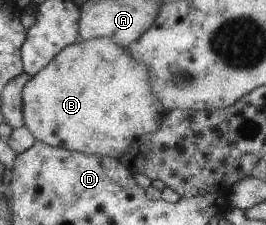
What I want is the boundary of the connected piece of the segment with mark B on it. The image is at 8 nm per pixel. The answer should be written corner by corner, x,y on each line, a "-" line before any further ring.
109,38
79,40
64,46
25,83
21,112
36,141
49,146
119,161
129,144
155,132
166,113
153,96
148,69

